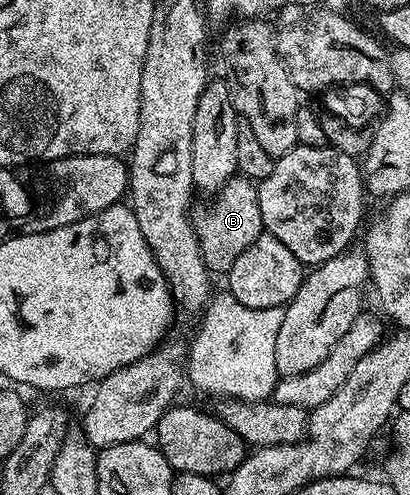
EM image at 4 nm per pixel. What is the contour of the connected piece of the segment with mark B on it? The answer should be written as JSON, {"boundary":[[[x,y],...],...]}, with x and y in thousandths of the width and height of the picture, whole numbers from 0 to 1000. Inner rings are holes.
{"boundary":[[[576,356],[559,362],[512,408],[515,418],[488,440],[483,434],[471,455],[505,543],[517,556],[544,558],[559,541],[568,541],[578,517],[588,517],[588,509],[598,509],[598,501],[607,501],[607,493],[617,493],[644,471],[632,380],[615,362]]]}

